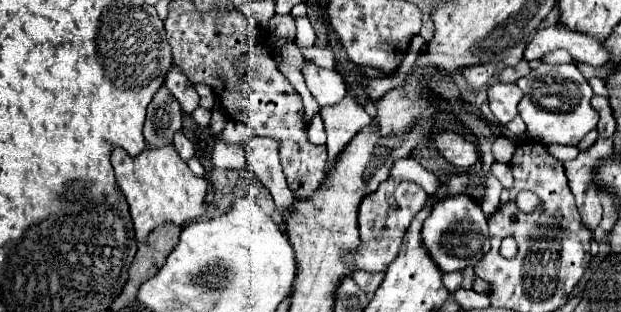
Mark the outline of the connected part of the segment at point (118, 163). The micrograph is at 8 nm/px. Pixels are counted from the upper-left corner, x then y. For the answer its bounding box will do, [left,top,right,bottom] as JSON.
[111,145,207,243]

